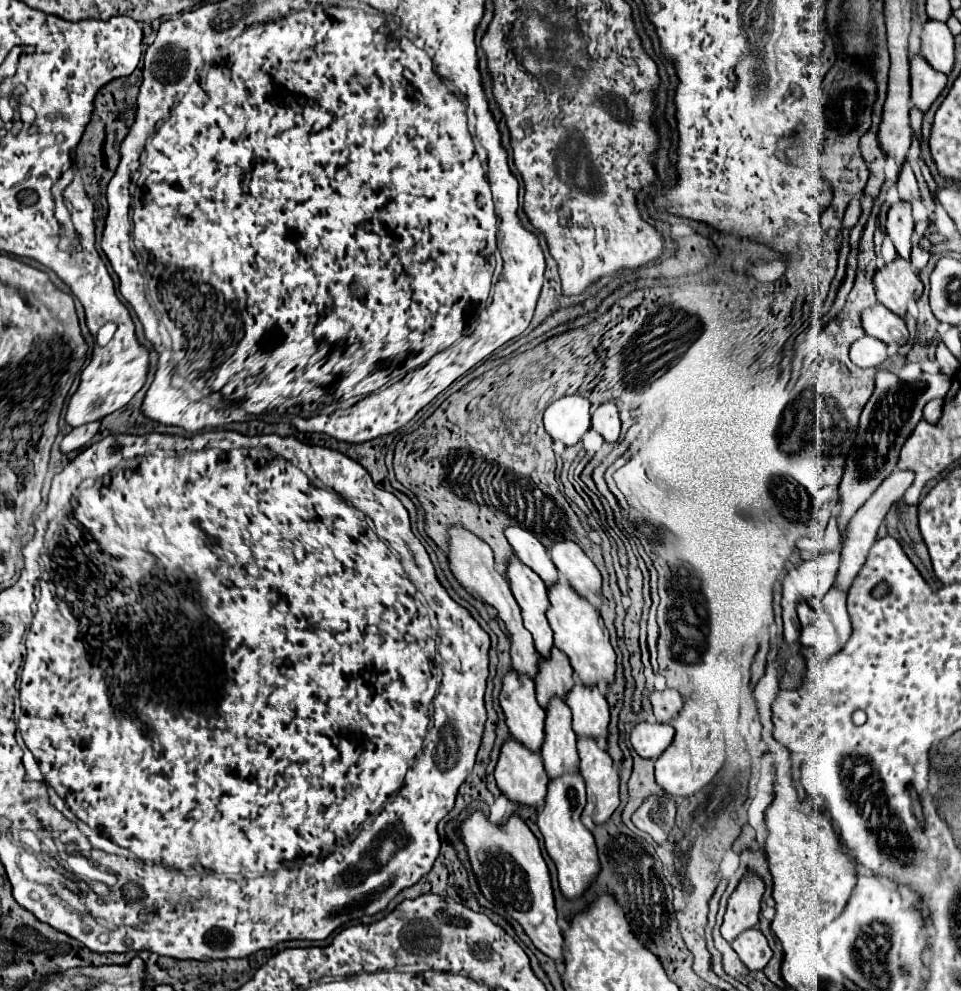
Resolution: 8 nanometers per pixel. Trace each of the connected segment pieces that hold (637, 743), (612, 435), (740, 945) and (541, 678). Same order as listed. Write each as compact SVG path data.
M641 722L631 732L631 744L641 758L659 758L673 742L675 730L671 724L649 724Z
M605 402L591 412L591 428L597 430L607 442L617 442L621 436L621 420L617 406L613 402Z
M751 928L751 930L745 930L743 934L739 934L739 938L735 938L735 942L731 942L731 948L739 954L741 962L749 970L763 970L773 954L767 944L767 938L757 928Z
M553 648L551 658L549 660L541 658L539 662L539 674L535 678L535 686L537 686L537 702L543 710L547 710L551 698L565 700L565 696L575 686L569 658L557 648Z

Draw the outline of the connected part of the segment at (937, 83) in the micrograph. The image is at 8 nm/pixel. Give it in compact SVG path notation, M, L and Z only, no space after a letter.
M911 52L911 98L917 108L927 112L945 84L945 74L939 74L939 70L931 70L931 66L927 66L927 60L919 52Z

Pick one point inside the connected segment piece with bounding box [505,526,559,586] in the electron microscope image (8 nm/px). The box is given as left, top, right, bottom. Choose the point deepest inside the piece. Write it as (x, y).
(528, 549)

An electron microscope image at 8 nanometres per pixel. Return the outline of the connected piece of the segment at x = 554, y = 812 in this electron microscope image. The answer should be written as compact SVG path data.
M565 774L549 782L543 812L537 818L537 826L543 834L547 854L557 866L557 880L561 894L567 900L577 900L579 896L583 896L599 874L599 858L593 834L581 824L583 808L585 808L585 782L581 774Z

